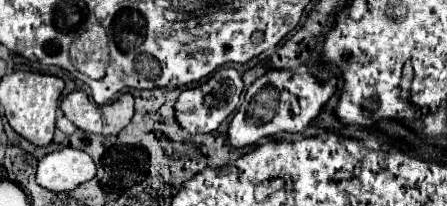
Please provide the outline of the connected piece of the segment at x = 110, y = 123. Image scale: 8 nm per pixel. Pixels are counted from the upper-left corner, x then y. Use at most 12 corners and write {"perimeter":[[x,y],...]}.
{"perimeter":[[84,91],[60,109],[80,131],[118,135],[134,115],[134,97],[96,105]]}

